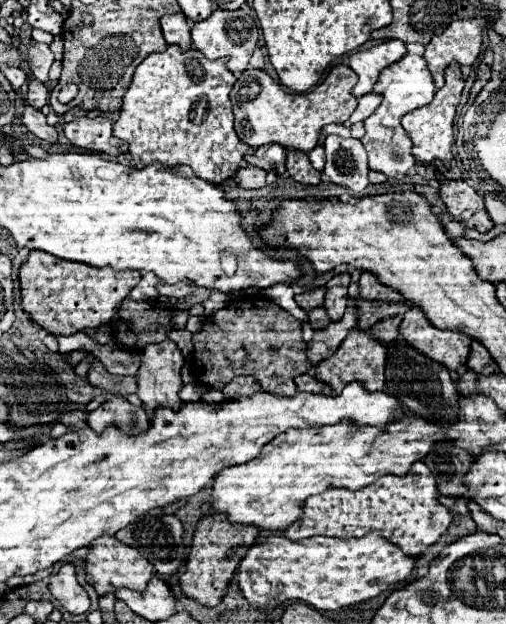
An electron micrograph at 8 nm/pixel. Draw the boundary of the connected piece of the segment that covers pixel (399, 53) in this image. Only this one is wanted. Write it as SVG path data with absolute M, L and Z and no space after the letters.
M399 39L383 41L375 47L371 47L371 49L353 53L351 59L349 59L349 67L357 73L359 83L353 87L351 93L355 93L355 97L371 93L375 83L377 83L377 77L379 77L381 69L399 61L405 53L407 53L405 43L399 41Z

